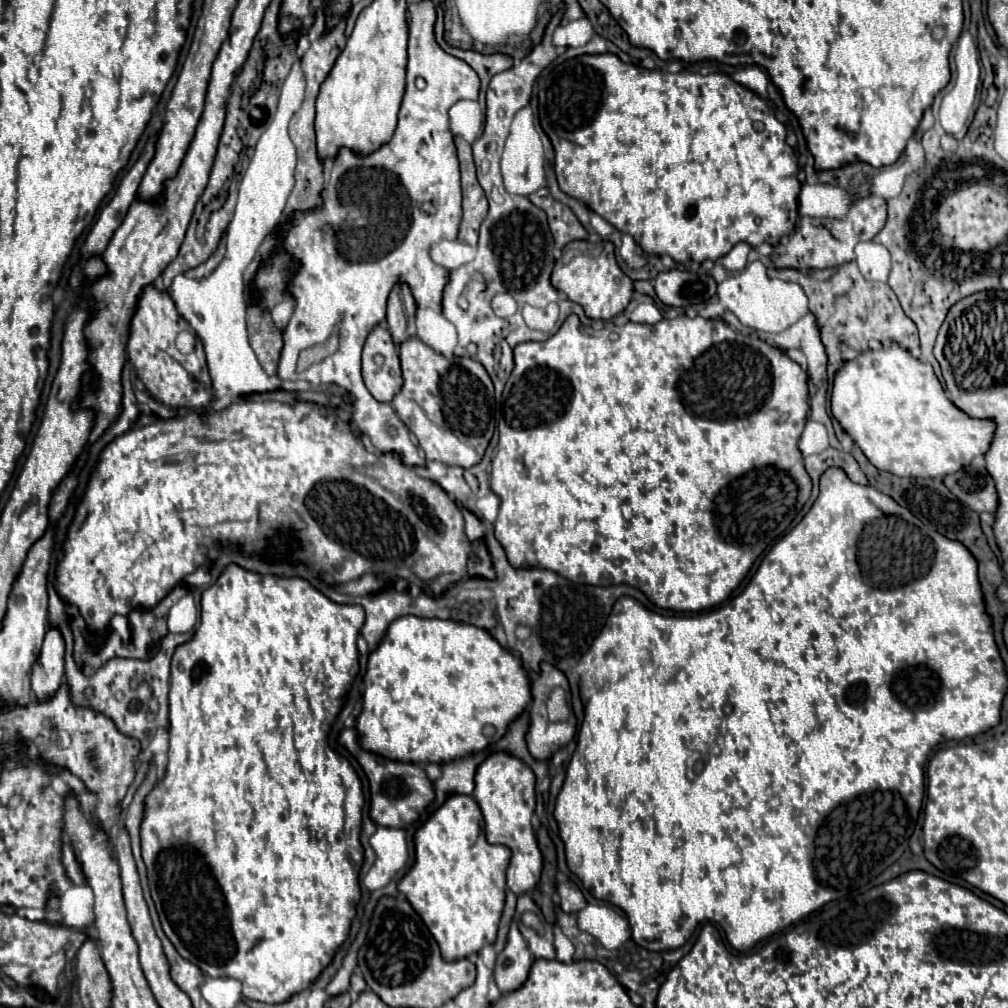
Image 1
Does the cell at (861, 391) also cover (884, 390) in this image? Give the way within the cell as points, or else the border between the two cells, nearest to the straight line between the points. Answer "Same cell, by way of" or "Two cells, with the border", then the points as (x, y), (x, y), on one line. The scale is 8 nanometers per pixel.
Same cell, by way of (872, 391)

